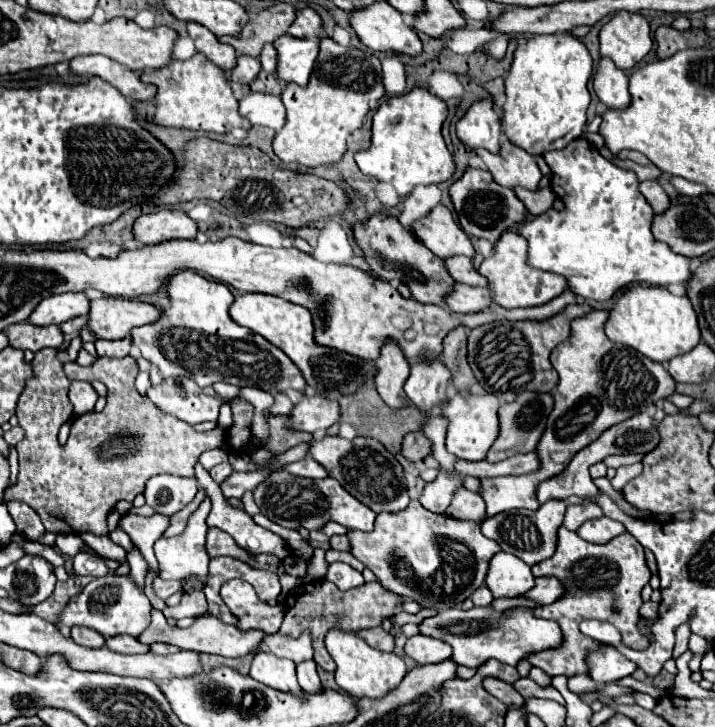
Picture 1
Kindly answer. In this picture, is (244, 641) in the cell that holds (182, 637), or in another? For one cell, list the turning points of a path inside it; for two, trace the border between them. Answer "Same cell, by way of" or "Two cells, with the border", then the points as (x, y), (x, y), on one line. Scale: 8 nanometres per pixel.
Same cell, by way of (227, 640)

